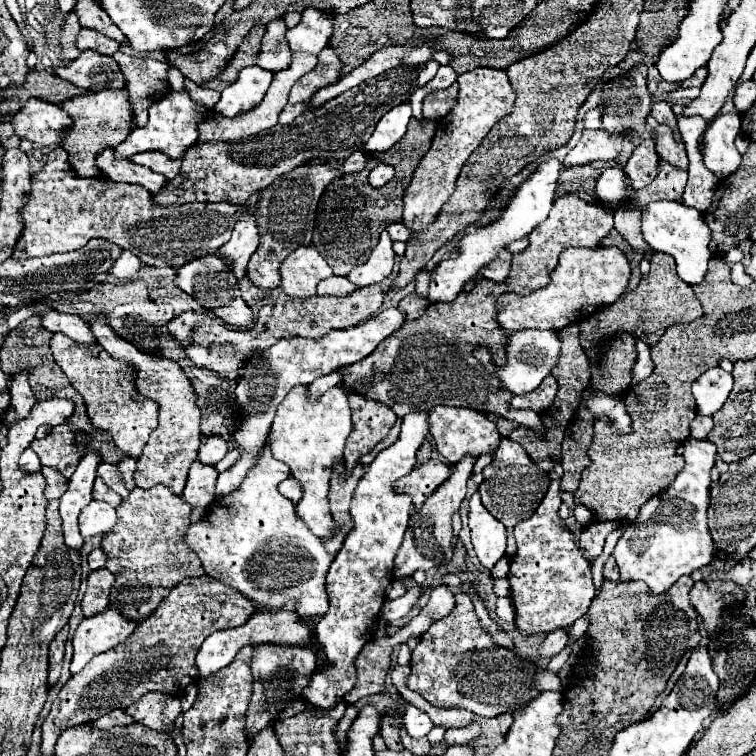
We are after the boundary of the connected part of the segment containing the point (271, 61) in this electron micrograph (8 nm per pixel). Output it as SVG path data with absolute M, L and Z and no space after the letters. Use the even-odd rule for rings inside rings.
M275 19L271 23L267 23L267 31L263 35L261 41L261 51L257 53L257 65L269 71L277 71L277 69L287 69L289 61L291 61L291 53L289 47L285 45L285 23L281 19Z

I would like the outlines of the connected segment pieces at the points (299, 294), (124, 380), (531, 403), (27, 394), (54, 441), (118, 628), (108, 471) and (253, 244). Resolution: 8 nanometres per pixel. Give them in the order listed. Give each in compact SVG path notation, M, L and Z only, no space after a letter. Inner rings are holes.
M313 245L299 247L289 257L285 257L279 273L281 273L279 289L293 299L313 297L317 283L333 275L331 267Z
M61 333L53 335L51 351L55 363L63 369L69 383L83 397L89 423L97 431L107 433L119 451L137 459L141 455L141 447L157 427L157 405L137 393L131 381L133 369L125 361L111 359L111 355L105 353L101 345L75 345Z
M547 375L545 381L541 381L541 385L525 395L515 395L513 397L513 407L517 409L533 409L537 413L543 413L545 409L549 409L555 401L555 393L557 393L557 381L553 375Z
M25 373L13 377L9 395L11 395L13 407L17 409L17 415L19 415L19 417L25 417L25 413L29 413L29 409L31 409L33 403L35 403L35 395L33 395L29 383L27 383L27 375L25 375Z
M69 425L53 427L53 433L37 439L33 449L39 455L41 465L59 469L67 479L71 479L79 459L83 457L83 449L75 445L75 433Z
M109 607L97 617L83 619L73 635L75 655L71 661L71 673L79 673L85 663L89 663L95 655L113 649L115 645L125 641L135 629L137 623L121 615L115 607Z
M101 463L101 465L97 467L97 475L99 475L113 491L117 491L121 497L127 497L127 489L125 489L125 485L123 485L123 481L121 481L115 465Z
M243 217L241 221L237 221L231 239L219 247L217 255L225 261L225 265L237 279L247 275L245 267L249 257L257 249L257 241L259 241L259 231L257 231L255 219Z

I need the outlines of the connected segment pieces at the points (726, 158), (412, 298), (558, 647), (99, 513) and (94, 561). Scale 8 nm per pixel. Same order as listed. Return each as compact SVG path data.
M734 108L714 119L703 133L701 139L703 163L709 171L717 175L717 179L727 177L741 163L741 155L733 145L735 137L741 131L741 125L742 115Z
M411 293L411 295L407 295L405 299L401 299L399 311L405 313L405 321L411 321L411 319L421 317L429 305L431 305L431 303L429 303L427 297L419 297L417 293Z
M555 629L555 631L547 633L543 643L539 645L539 655L545 657L545 659L551 659L559 651L563 651L565 645L567 645L567 631L565 629Z
M91 501L79 515L79 531L83 539L111 533L115 523L117 523L115 509L101 501Z
M93 549L89 553L89 557L87 557L87 565L89 565L91 571L105 567L105 553L103 553L103 549Z

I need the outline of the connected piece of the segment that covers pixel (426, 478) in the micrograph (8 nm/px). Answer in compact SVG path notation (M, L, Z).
M427 461L421 467L413 469L413 473L409 473L407 477L397 481L397 489L409 493L413 497L415 509L419 509L429 493L433 493L433 489L437 489L437 485L441 485L449 477L449 473L451 465L443 461Z

